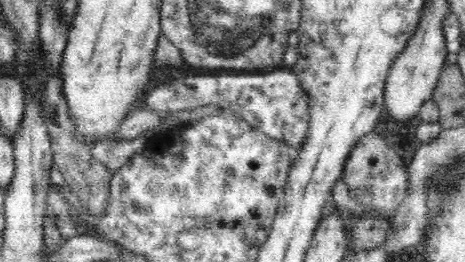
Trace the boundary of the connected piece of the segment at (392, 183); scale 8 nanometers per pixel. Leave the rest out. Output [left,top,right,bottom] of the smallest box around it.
[342,132,408,219]

